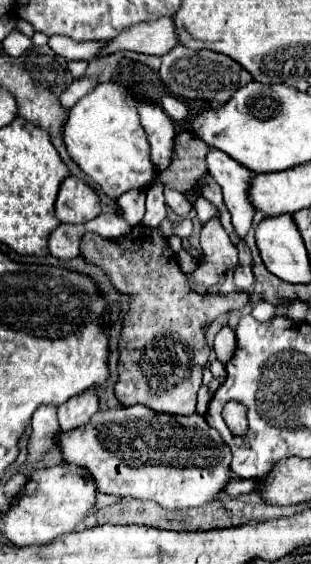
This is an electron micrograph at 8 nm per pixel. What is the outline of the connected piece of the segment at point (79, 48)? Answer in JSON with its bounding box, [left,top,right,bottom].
[48,36,106,62]

